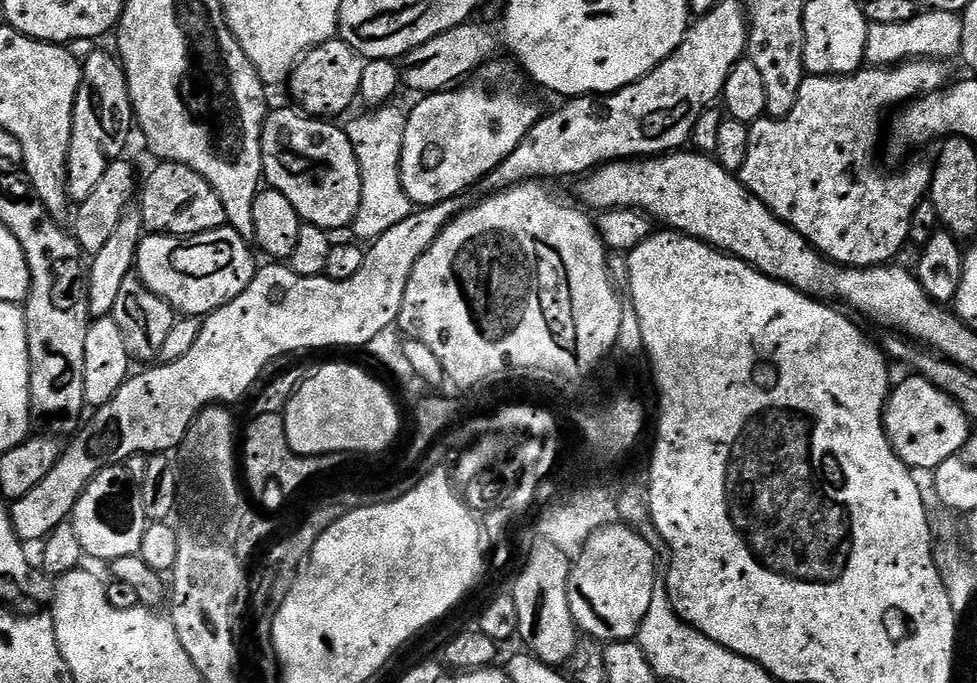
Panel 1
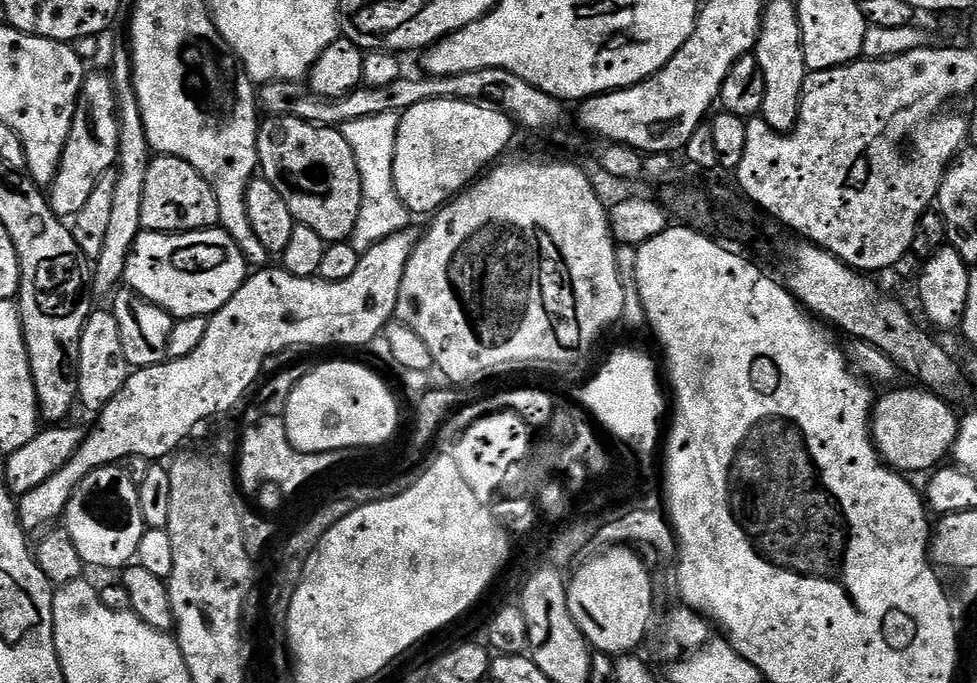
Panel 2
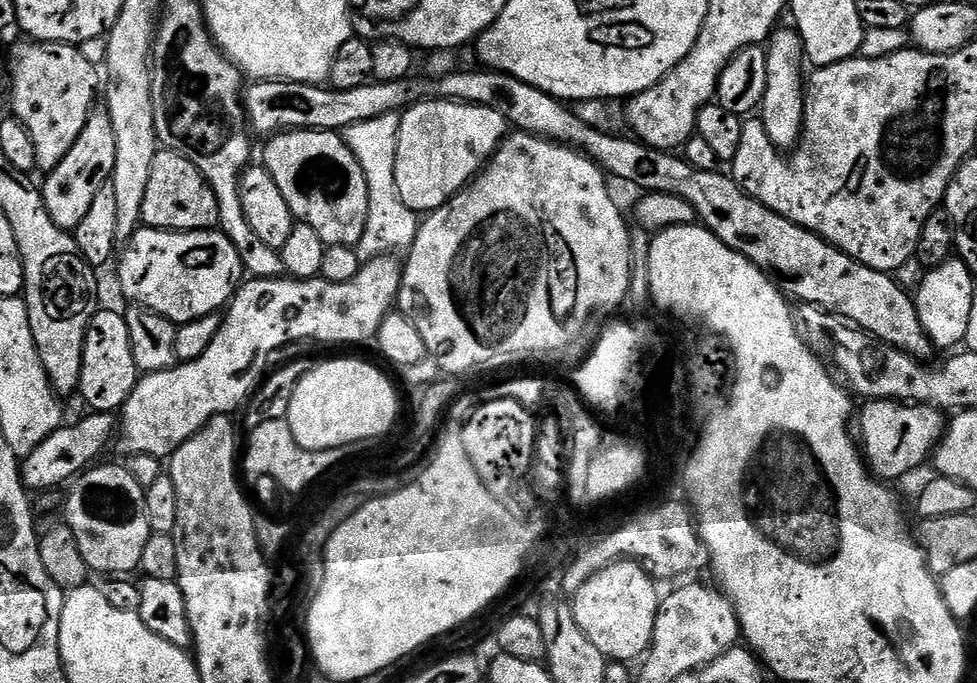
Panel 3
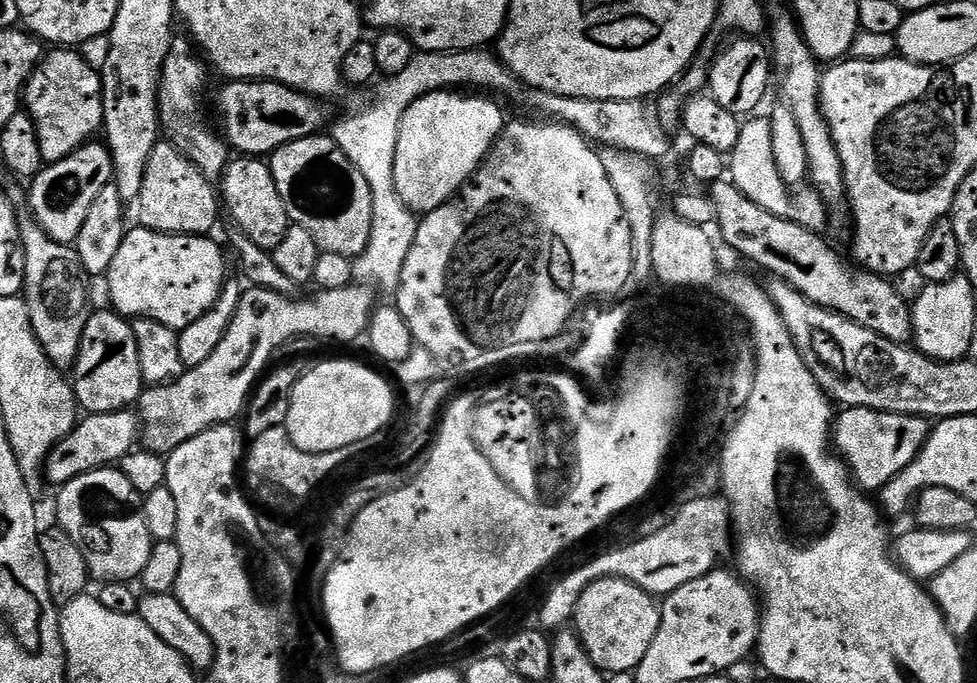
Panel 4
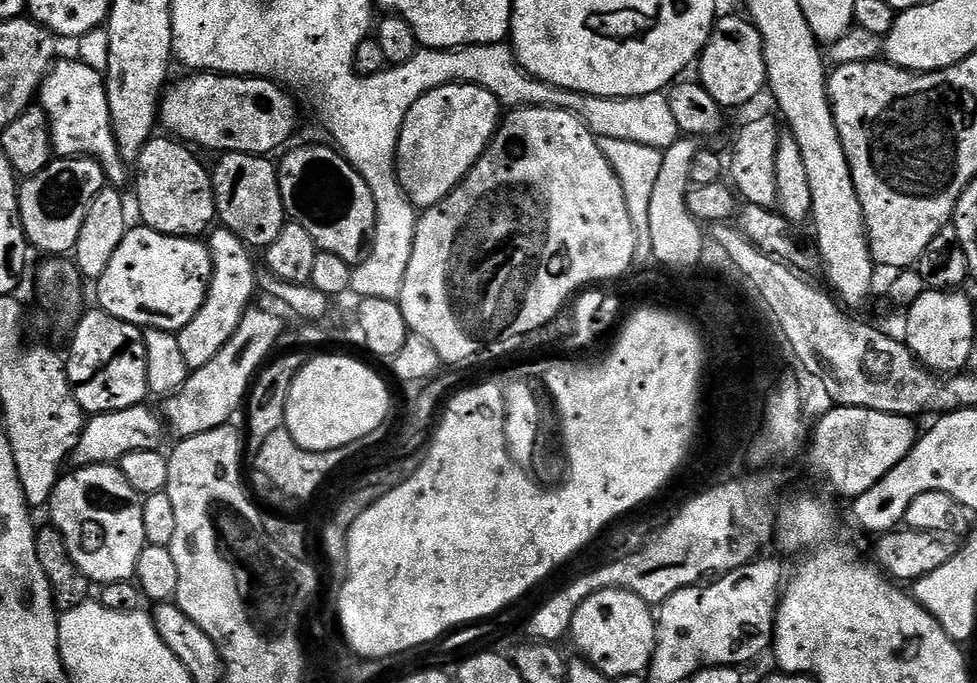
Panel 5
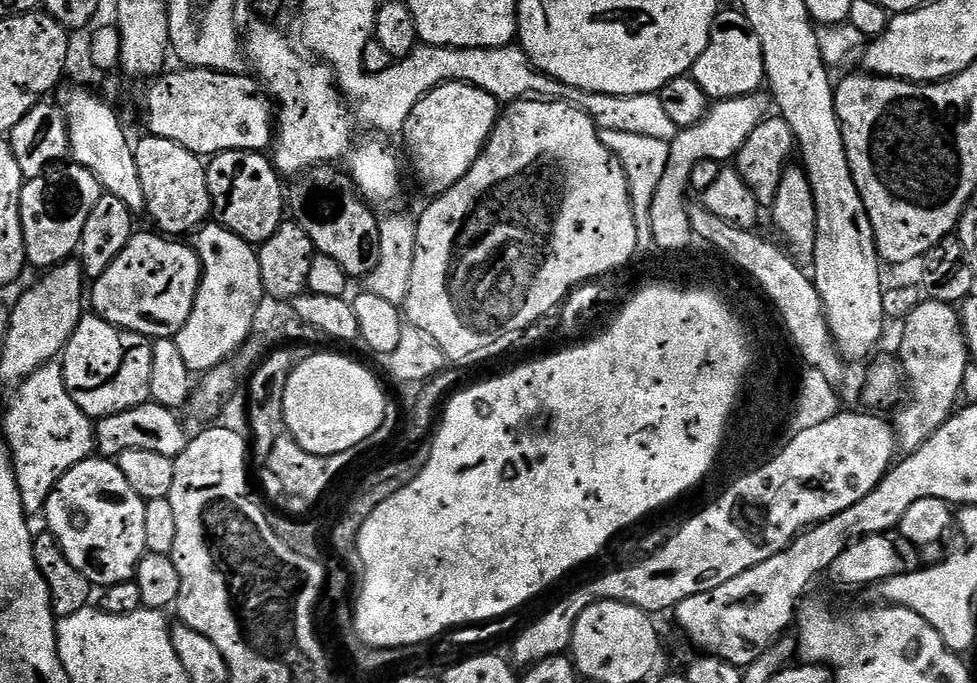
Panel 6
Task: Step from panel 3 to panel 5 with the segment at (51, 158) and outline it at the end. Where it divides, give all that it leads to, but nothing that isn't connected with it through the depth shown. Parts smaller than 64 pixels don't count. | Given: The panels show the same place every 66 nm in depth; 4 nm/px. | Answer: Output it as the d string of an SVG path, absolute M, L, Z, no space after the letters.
M79 58L72 60L57 59L52 65L52 71L45 76L38 93L39 107L48 116L48 125L52 131L52 147L55 155L60 158L75 158L86 156L89 160L97 160L104 168L107 183L112 186L124 186L129 183L130 168L118 150L118 142L114 138L114 130L110 122L110 106L104 89L104 78L98 70L90 70Z

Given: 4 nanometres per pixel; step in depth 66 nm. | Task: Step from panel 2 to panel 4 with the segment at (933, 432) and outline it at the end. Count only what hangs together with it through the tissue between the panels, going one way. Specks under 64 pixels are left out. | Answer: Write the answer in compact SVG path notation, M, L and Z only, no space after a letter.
M844 408L841 413L834 420L834 448L853 481L868 494L879 493L886 482L906 470L930 435L929 421L922 416L903 416L869 408Z

